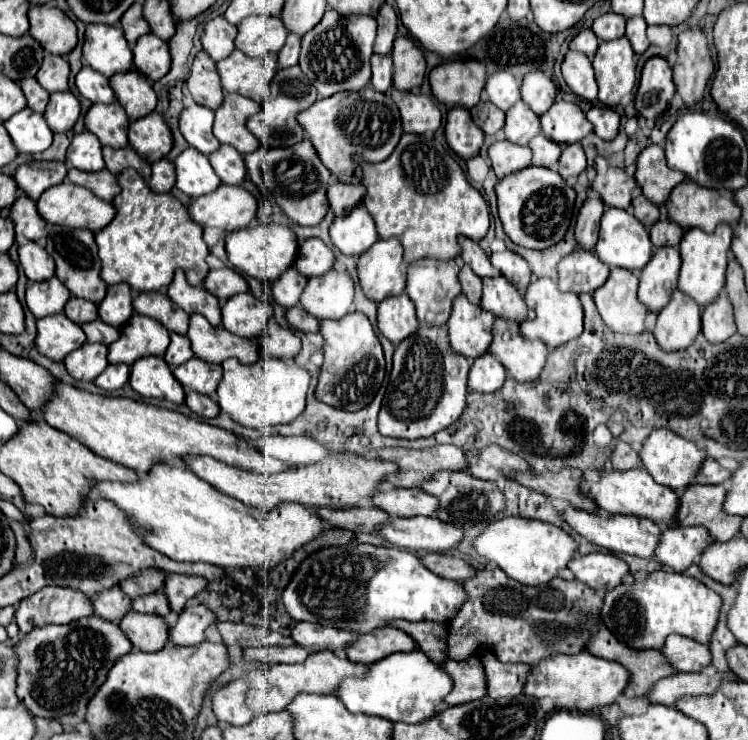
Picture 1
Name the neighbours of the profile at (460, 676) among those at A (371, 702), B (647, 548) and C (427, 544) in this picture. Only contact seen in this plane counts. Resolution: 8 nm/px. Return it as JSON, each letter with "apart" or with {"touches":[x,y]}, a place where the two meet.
{"A":{"touches":[452,683]},"B":"apart","C":"apart"}

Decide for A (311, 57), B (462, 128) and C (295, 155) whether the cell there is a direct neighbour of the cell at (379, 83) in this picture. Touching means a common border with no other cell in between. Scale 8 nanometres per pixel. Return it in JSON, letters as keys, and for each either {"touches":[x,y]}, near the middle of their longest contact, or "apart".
{"A":{"touches":[370,68]},"B":"apart","C":"apart"}

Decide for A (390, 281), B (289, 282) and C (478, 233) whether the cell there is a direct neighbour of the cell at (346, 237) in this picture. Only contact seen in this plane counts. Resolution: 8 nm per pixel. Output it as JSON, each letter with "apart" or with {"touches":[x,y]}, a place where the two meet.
{"A":{"touches":[368,247]},"B":"apart","C":{"touches":[372,218]}}

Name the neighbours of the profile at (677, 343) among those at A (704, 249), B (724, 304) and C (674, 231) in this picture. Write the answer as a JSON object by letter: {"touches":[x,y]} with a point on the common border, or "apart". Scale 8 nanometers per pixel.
{"A":{"touches":[689,297]},"B":{"touches":[700,320]},"C":"apart"}

